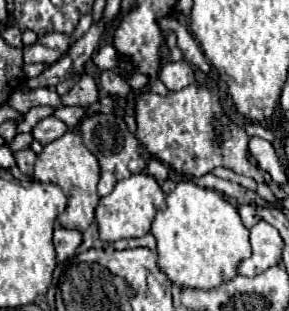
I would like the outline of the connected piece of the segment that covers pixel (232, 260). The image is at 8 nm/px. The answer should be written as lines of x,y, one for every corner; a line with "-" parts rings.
187,179
179,181
175,191
171,195
167,195
167,209
159,211
155,215
151,233
157,239
157,253
159,253
157,265
177,289
181,289
181,287
185,287
185,289
203,289
203,291
215,289
215,287
231,281
231,277
237,275
239,261
251,257
249,231
241,223
241,217
239,217
235,205
231,205
217,191
199,187
199,185
195,185

